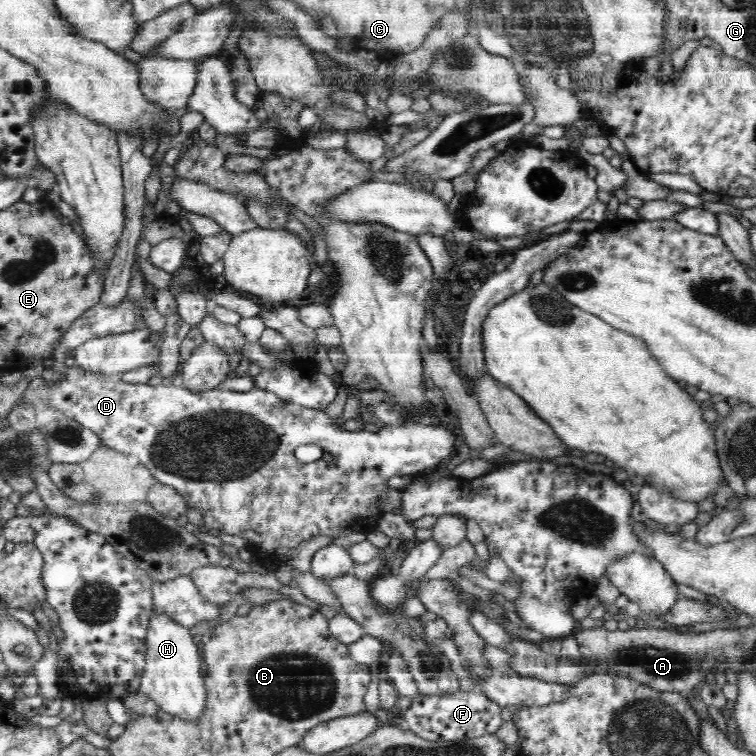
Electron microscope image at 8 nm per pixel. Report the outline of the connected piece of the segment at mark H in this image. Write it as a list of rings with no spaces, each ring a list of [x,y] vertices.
[[[154,614],[149,619],[146,639],[146,666],[140,675],[138,690],[157,704],[159,710],[170,712],[178,719],[196,720],[206,708],[206,687],[200,674],[200,655],[196,639],[188,627],[170,619],[167,614]]]

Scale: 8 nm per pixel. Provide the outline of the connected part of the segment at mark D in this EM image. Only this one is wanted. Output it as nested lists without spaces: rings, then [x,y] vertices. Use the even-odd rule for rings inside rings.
[[[78,368],[78,370],[68,370],[68,373],[62,374],[64,379],[58,380],[54,384],[54,390],[52,391],[46,391],[44,394],[46,394],[46,397],[44,400],[47,400],[51,407],[55,408],[56,410],[59,410],[60,413],[65,414],[68,417],[71,417],[74,422],[78,422],[81,425],[90,427],[90,430],[96,432],[98,435],[98,438],[100,438],[100,441],[102,441],[102,445],[106,445],[107,447],[113,448],[114,450],[118,452],[122,452],[122,454],[131,454],[135,455],[139,462],[144,466],[145,468],[148,468],[148,471],[152,473],[152,476],[158,480],[159,483],[170,486],[174,488],[184,499],[185,502],[192,507],[192,509],[196,509],[196,511],[200,512],[202,517],[202,523],[206,525],[206,527],[210,529],[220,529],[221,533],[228,534],[228,535],[239,535],[244,540],[246,540],[246,548],[252,553],[253,558],[256,558],[257,560],[257,567],[268,567],[270,565],[276,566],[275,564],[272,564],[272,562],[281,562],[280,559],[288,553],[288,551],[291,550],[291,548],[295,548],[297,545],[299,545],[301,542],[308,541],[309,539],[312,539],[316,536],[328,536],[328,537],[334,537],[334,539],[337,539],[341,536],[347,536],[352,533],[356,533],[356,528],[354,526],[358,526],[358,522],[362,520],[362,518],[367,518],[369,520],[378,520],[384,512],[379,510],[379,504],[377,504],[377,499],[384,495],[387,492],[387,489],[390,488],[390,485],[388,485],[388,480],[392,478],[392,476],[404,476],[404,475],[412,475],[412,474],[418,474],[421,475],[424,472],[427,472],[429,470],[432,470],[432,466],[441,467],[444,463],[444,458],[448,458],[448,456],[452,457],[452,454],[454,454],[454,450],[456,450],[456,436],[454,436],[454,432],[450,432],[450,430],[446,430],[446,428],[442,428],[442,426],[424,426],[424,423],[404,423],[403,425],[384,425],[380,430],[377,432],[369,432],[369,431],[350,431],[342,429],[340,426],[335,424],[330,417],[324,411],[313,409],[313,408],[304,408],[302,405],[299,404],[292,404],[290,402],[287,402],[287,400],[284,400],[280,398],[279,396],[276,396],[273,392],[254,387],[252,390],[249,390],[248,392],[236,392],[236,391],[230,391],[227,389],[206,389],[205,391],[192,391],[192,389],[187,389],[182,387],[178,382],[167,382],[162,385],[158,386],[151,386],[150,384],[132,384],[130,382],[124,382],[121,380],[111,380],[110,376],[106,375],[99,375],[96,373],[92,373],[90,371],[86,371],[84,369]],[[305,444],[317,444],[322,448],[323,455],[320,458],[320,460],[316,460],[316,462],[310,462],[310,464],[302,464],[302,462],[299,462],[296,457],[294,457],[294,450],[295,448],[298,448],[299,445],[305,445]]]

